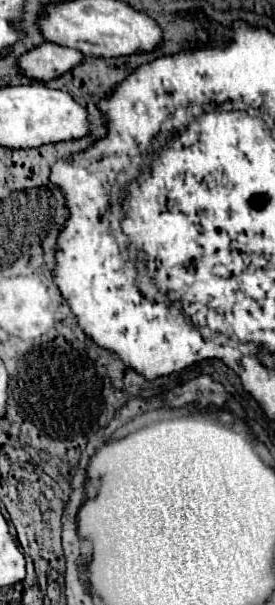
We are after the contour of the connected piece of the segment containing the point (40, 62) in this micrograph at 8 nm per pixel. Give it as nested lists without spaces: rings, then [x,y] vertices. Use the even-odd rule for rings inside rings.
[[[43,42],[41,46],[35,46],[33,50],[25,52],[17,60],[17,66],[23,76],[39,80],[39,82],[49,82],[65,74],[69,68],[77,66],[83,58],[85,56],[73,48]]]

